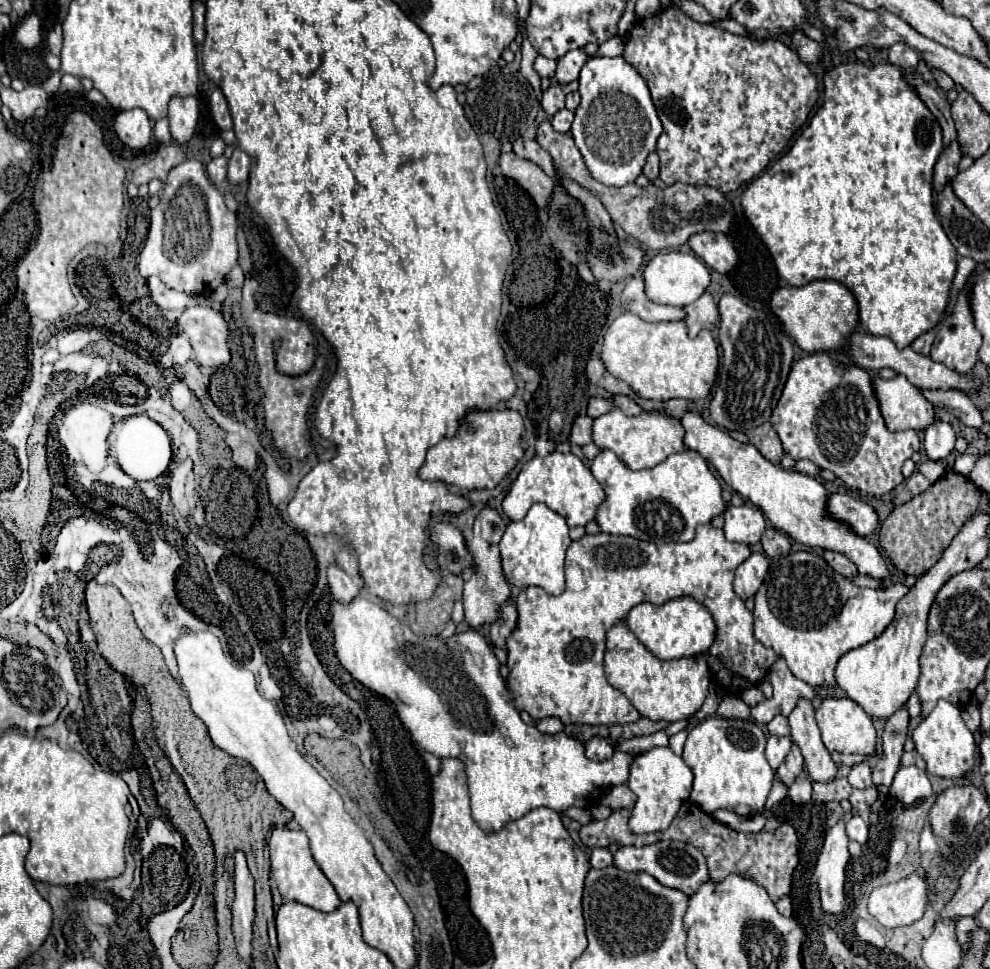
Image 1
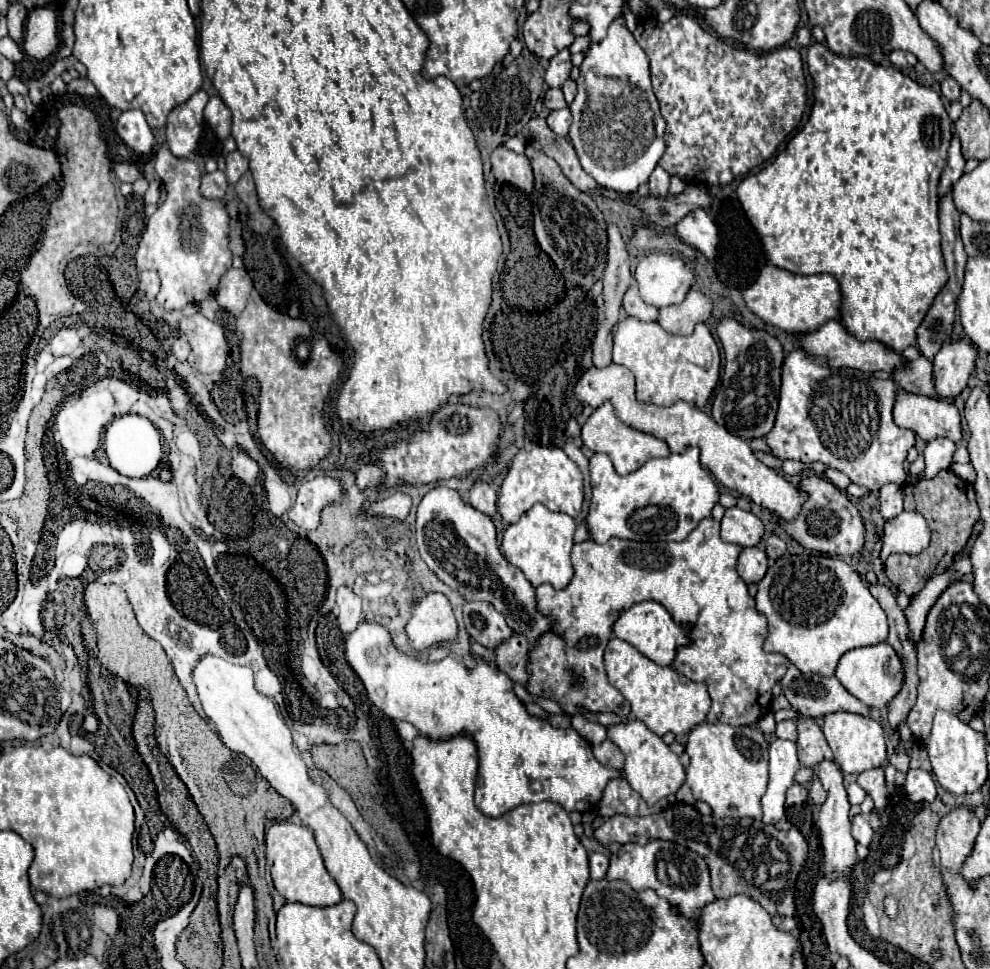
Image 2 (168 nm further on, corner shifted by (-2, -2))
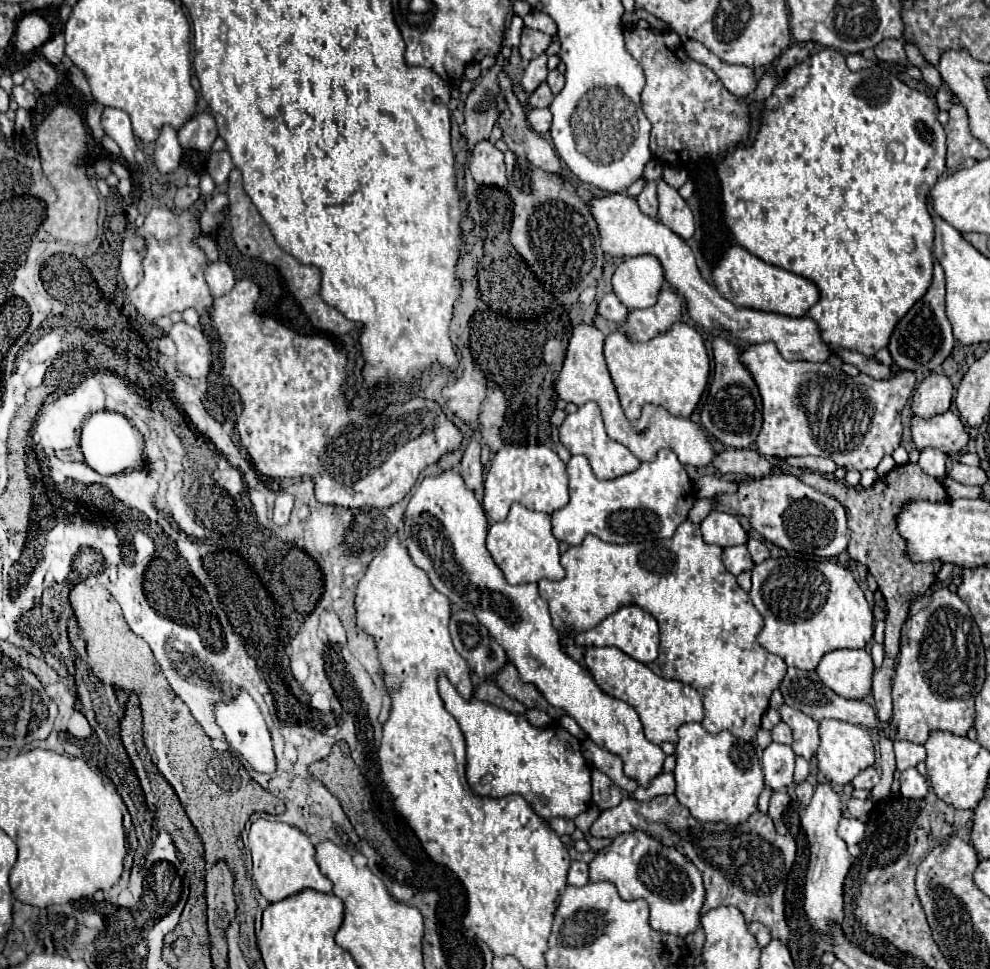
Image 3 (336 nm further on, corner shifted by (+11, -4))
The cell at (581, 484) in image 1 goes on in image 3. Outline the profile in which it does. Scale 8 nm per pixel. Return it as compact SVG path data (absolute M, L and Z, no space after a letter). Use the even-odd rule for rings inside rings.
M505 445L491 461L491 469L485 475L485 497L483 497L483 509L487 513L489 521L503 521L509 513L509 507L513 503L521 503L531 511L543 511L543 513L555 513L555 509L561 509L569 501L567 491L567 471L565 463L559 459L559 455L547 447L547 445L533 445L533 447L513 447Z

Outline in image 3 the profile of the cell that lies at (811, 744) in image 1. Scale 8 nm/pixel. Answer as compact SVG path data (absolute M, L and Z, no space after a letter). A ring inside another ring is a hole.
M825 781L817 783L813 799L801 817L801 827L807 833L809 851L811 851L807 877L805 877L803 909L817 931L825 931L829 921L835 921L839 925L843 919L843 881L851 867L851 855L847 851L845 841L837 835L839 819L841 819L841 797L833 791L829 783Z

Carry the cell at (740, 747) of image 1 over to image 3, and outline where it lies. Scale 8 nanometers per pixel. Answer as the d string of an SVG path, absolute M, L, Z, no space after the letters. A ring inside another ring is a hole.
M685 723L679 727L675 749L675 797L697 821L741 825L757 811L757 797L763 789L763 771L757 749L751 743L729 731L709 733L701 723Z

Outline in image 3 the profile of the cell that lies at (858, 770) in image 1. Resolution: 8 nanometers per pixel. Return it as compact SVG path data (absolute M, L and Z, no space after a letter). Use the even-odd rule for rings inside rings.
M867 767L865 771L861 771L853 781L851 785L855 789L873 789L875 785L879 783L879 771L875 767Z

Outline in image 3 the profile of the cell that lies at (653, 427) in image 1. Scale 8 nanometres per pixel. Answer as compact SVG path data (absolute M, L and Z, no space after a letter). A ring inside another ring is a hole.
M587 403L587 405L579 407L573 415L567 415L559 427L559 439L571 451L571 455L585 455L591 463L593 473L599 479L615 479L615 477L635 471L641 465L641 461L625 445L609 439L609 435L605 433L605 425L603 425L599 407L595 403Z

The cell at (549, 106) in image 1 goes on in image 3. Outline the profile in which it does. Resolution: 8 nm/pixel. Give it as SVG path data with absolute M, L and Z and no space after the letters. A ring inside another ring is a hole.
M541 83L535 89L535 93L529 97L529 105L531 107L549 107L551 101L553 101L553 93L551 93L551 89L549 89L547 83Z

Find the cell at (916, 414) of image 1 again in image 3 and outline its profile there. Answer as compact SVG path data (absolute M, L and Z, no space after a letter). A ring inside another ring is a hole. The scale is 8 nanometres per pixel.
M951 411L935 415L931 419L913 415L911 417L911 437L917 449L937 447L947 455L957 455L959 451L963 451L963 447L969 441L969 435L965 433L961 419Z

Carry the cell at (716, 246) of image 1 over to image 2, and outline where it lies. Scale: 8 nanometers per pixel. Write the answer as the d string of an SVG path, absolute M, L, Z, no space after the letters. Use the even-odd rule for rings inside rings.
M694 209L686 217L682 217L676 223L676 233L696 247L706 259L712 259L716 255L718 247L718 229L714 221L706 215L704 209Z

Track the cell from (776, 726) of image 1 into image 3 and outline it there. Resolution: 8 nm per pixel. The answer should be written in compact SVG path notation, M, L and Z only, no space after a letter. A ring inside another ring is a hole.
M781 721L777 723L773 729L771 729L771 737L775 743L785 743L785 745L791 745L791 729Z

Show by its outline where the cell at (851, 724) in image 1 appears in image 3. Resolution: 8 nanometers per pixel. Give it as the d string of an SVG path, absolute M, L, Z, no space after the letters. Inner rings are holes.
M823 719L819 723L819 735L821 735L821 747L817 751L817 763L819 771L835 785L847 785L851 779L871 767L875 763L875 749L873 749L873 739L869 731L861 725L845 723L839 719Z

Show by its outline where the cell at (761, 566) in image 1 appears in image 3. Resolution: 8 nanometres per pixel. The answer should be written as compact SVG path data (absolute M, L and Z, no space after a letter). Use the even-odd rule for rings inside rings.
M745 545L723 549L723 563L725 563L727 571L735 577L753 569L753 561L751 561L751 555L747 553Z

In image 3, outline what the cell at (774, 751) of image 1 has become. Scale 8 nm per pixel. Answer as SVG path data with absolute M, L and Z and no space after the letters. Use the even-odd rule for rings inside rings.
M771 743L769 747L765 747L763 759L761 759L765 787L763 787L763 793L759 795L759 801L757 801L757 809L761 813L767 813L769 799L771 799L773 791L783 789L793 783L793 763L795 763L795 753L789 745Z

